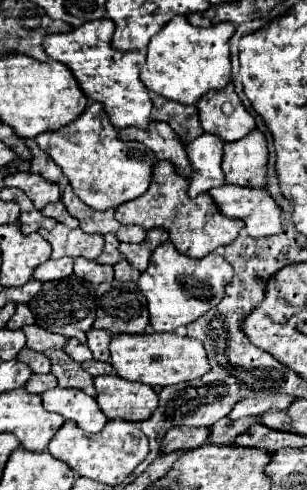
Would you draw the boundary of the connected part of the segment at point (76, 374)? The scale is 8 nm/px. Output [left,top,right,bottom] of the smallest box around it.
[44,350,96,398]

